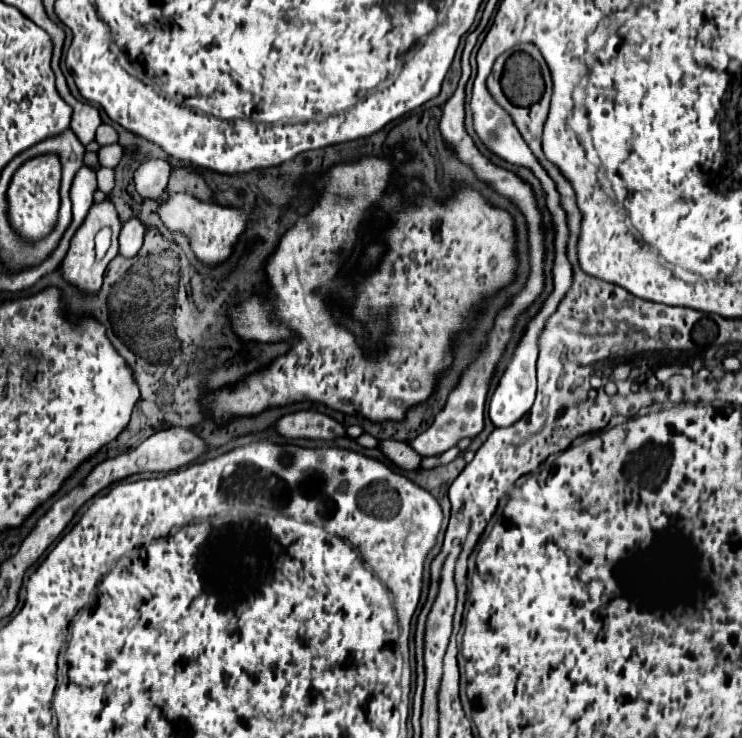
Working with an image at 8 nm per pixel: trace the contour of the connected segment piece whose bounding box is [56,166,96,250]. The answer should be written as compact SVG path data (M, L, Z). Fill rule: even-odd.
M80 168L74 182L72 182L72 190L70 190L70 196L72 196L72 222L66 230L66 234L62 236L60 244L56 250L66 250L68 248L68 240L74 236L74 232L78 230L78 226L82 224L82 220L86 218L90 206L94 204L94 192L96 192L96 174L94 170L90 168Z

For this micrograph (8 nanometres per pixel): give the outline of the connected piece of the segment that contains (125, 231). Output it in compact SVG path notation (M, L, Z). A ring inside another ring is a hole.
M130 218L120 232L120 256L132 258L136 252L142 248L142 238L144 238L146 226L138 218Z

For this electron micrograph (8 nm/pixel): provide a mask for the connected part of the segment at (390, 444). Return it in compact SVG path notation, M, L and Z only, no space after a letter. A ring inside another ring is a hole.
M380 440L380 450L382 454L396 464L402 470L418 470L421 466L422 456L406 442L398 442L398 440Z

